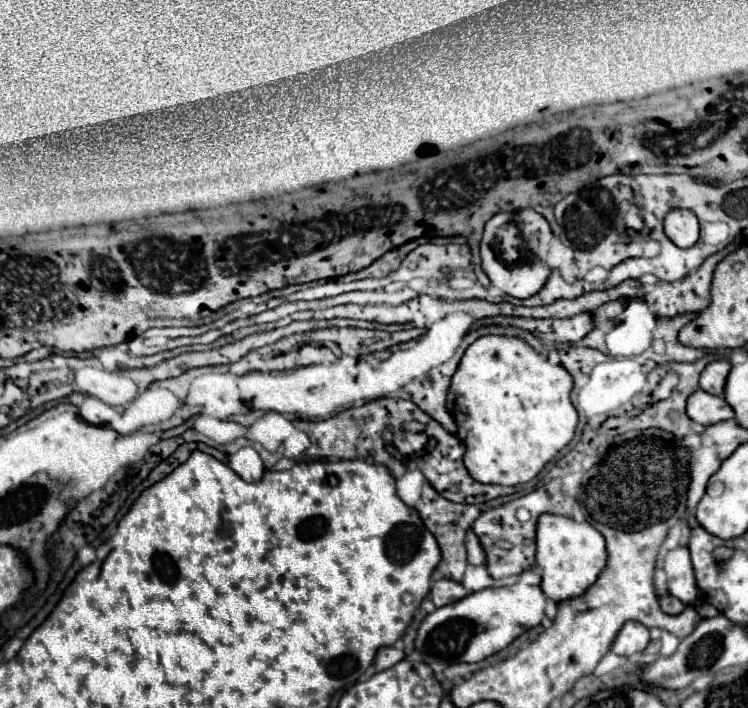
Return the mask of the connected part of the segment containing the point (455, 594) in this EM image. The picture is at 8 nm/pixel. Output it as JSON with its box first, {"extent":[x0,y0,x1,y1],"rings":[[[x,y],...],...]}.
{"extent":[431,579,469,607],"rings":[[[439,579],[431,587],[431,601],[435,603],[435,607],[445,607],[467,595],[469,595],[469,591],[461,583],[449,581],[449,579]]]}

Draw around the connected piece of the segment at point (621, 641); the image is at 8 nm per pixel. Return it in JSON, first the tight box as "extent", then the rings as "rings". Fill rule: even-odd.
{"extent":[611,621,649,655],"rings":[[[627,621],[617,639],[611,645],[611,651],[617,655],[633,655],[637,651],[645,651],[645,647],[649,645],[649,629],[637,621]]]}

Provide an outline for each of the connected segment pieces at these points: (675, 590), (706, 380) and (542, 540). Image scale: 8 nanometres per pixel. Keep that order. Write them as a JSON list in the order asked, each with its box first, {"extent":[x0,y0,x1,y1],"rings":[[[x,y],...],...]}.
[{"extent":[665,547,700,605],"rings":[[[677,547],[667,553],[665,573],[669,579],[671,595],[681,599],[684,605],[695,605],[693,601],[699,600],[700,592],[697,588],[697,581],[693,577],[693,565],[689,561],[687,547]]]},{"extent":[701,361,731,395],"rings":[[[713,361],[705,367],[705,371],[701,373],[701,389],[711,393],[711,395],[723,395],[725,385],[727,385],[727,375],[731,371],[731,363],[729,361]]]},{"extent":[537,515,607,603],"rings":[[[541,515],[537,523],[537,569],[541,569],[541,589],[543,593],[553,599],[555,603],[563,603],[575,597],[581,597],[587,593],[587,589],[597,581],[597,577],[603,573],[607,565],[607,551],[605,551],[605,539],[599,531],[595,531],[587,521],[577,523],[575,519],[561,517],[561,515]]]}]

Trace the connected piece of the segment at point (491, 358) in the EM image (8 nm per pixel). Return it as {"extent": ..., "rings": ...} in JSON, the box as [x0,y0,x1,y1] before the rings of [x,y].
{"extent":[447,335,579,485],"rings":[[[487,335],[479,337],[465,351],[453,379],[447,397],[447,409],[455,423],[467,431],[465,437],[465,467],[469,475],[479,483],[495,485],[519,485],[531,481],[575,435],[579,415],[569,399],[573,389],[573,377],[561,369],[561,365],[551,365],[545,355],[537,353],[523,339]]]}

